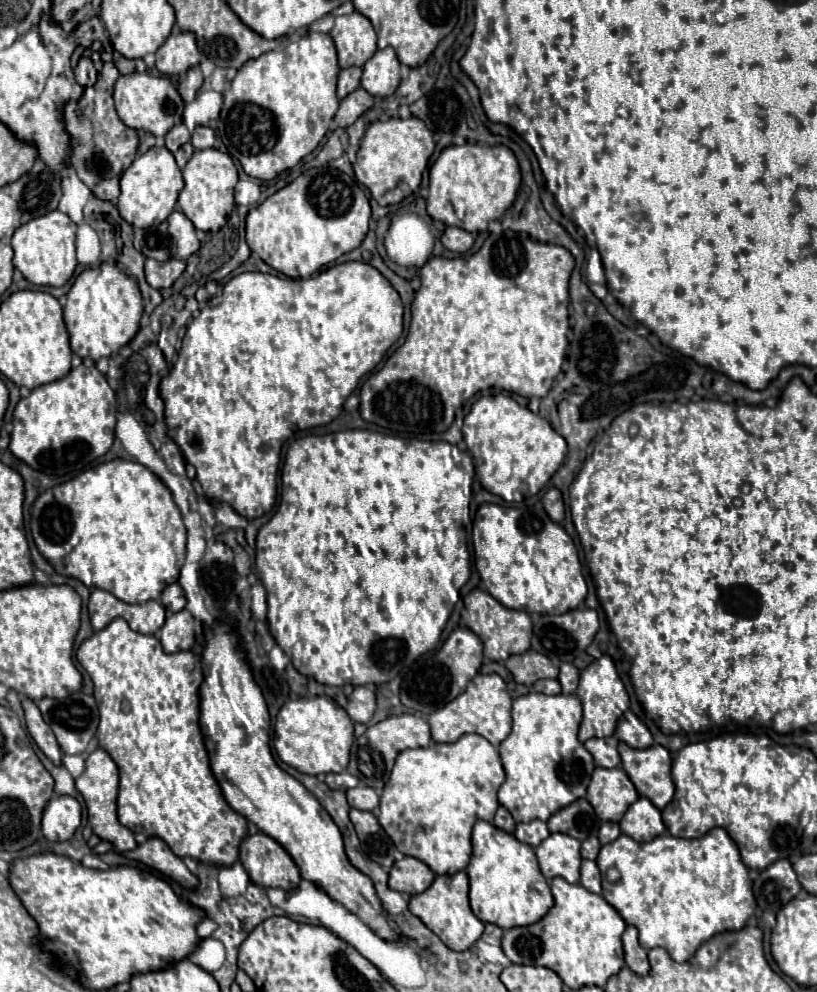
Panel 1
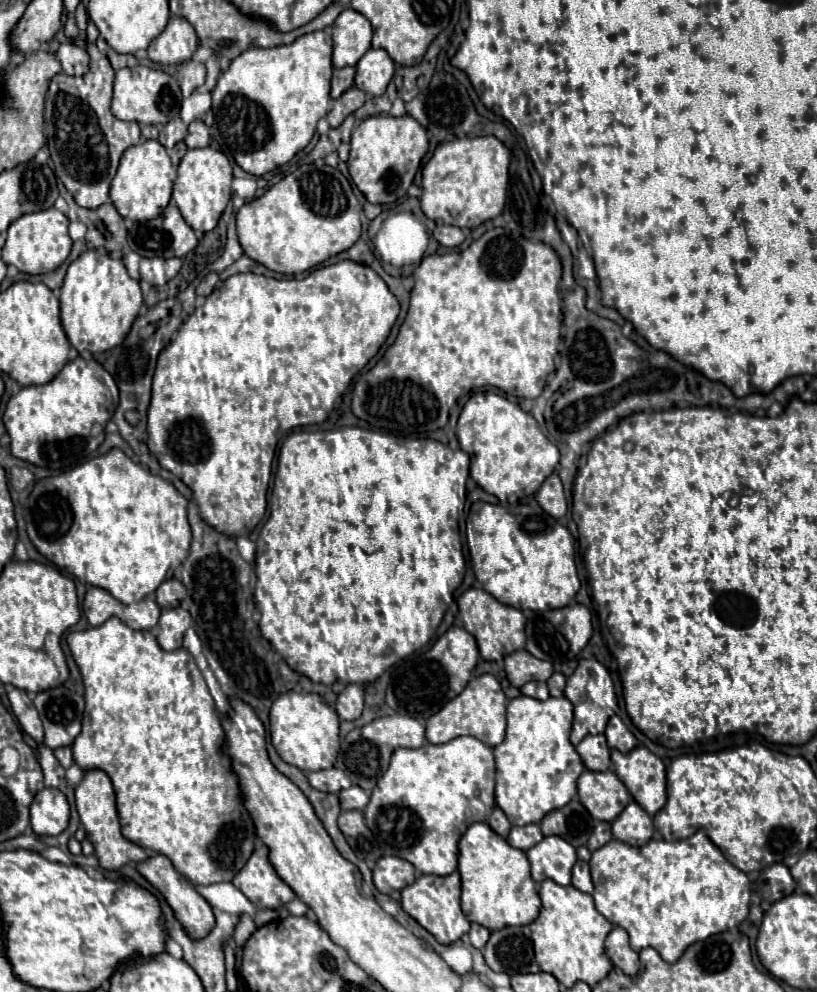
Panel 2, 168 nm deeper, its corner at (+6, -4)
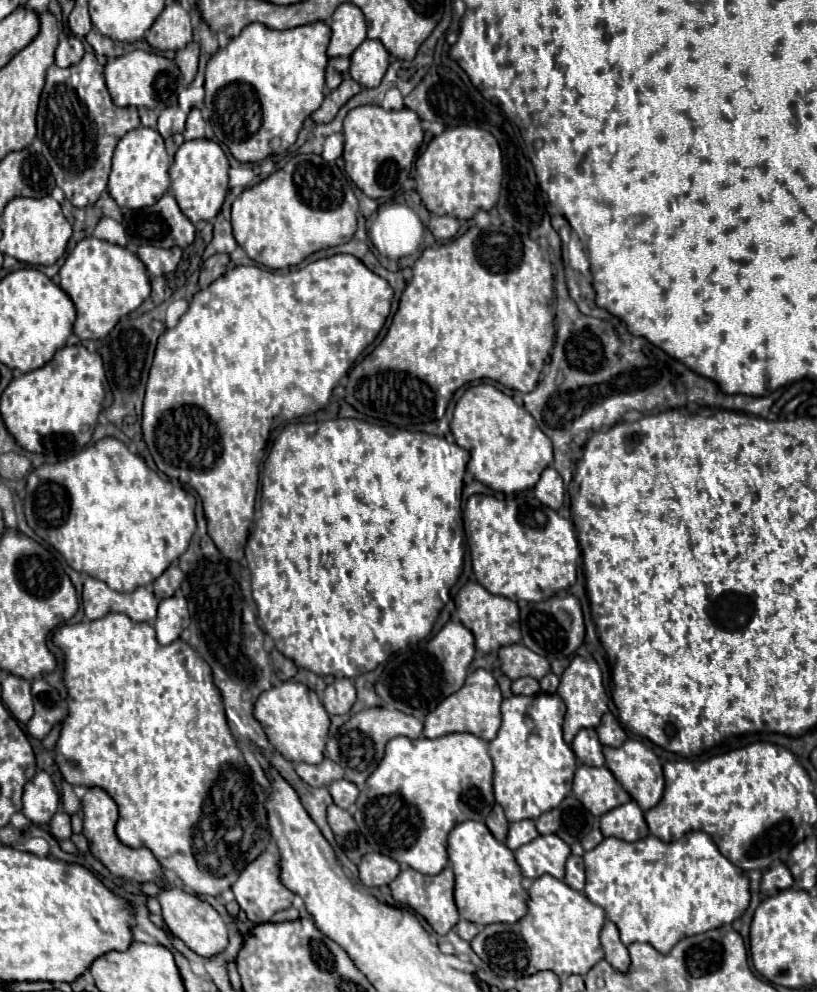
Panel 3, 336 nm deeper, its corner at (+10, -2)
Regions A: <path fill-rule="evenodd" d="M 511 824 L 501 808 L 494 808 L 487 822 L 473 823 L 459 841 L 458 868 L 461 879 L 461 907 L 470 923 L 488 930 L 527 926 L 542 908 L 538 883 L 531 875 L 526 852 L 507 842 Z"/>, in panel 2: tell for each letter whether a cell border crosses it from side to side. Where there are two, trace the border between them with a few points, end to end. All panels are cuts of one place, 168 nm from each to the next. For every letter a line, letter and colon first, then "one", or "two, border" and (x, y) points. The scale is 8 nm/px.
A: two, border (487, 822), (498, 834), (506, 839)

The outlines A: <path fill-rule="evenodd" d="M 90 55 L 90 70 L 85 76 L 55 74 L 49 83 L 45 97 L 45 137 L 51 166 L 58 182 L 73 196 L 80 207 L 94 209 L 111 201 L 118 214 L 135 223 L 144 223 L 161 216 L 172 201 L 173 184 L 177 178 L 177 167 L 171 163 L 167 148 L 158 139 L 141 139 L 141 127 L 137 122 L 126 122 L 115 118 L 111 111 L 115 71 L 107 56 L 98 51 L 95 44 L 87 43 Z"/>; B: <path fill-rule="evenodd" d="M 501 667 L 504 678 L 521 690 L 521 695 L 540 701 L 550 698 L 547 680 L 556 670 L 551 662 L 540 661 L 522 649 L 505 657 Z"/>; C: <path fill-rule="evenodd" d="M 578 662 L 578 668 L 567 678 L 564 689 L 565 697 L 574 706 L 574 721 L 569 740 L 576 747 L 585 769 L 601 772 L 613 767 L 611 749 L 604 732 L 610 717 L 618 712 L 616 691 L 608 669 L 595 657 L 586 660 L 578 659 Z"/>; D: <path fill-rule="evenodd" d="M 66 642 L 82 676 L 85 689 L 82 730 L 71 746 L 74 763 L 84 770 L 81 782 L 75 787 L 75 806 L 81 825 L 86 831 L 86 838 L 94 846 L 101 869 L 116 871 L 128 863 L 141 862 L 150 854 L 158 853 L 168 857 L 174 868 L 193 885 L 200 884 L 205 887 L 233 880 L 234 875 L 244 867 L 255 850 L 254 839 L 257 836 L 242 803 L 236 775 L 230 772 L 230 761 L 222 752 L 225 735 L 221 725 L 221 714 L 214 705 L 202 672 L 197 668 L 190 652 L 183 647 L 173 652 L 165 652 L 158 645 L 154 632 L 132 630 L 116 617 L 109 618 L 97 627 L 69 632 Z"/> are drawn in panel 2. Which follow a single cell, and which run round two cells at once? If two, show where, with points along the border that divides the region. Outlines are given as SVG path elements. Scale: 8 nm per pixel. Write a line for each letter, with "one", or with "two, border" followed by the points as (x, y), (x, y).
A: two, border (143, 141), (132, 145), (121, 156), (109, 186), (109, 200)
B: two, border (546, 683), (536, 680), (527, 681), (518, 688)
C: two, border (603, 733), (589, 734), (576, 746)
D: two, border (84, 771), (95, 767), (108, 776), (115, 799), (120, 832), (149, 854)

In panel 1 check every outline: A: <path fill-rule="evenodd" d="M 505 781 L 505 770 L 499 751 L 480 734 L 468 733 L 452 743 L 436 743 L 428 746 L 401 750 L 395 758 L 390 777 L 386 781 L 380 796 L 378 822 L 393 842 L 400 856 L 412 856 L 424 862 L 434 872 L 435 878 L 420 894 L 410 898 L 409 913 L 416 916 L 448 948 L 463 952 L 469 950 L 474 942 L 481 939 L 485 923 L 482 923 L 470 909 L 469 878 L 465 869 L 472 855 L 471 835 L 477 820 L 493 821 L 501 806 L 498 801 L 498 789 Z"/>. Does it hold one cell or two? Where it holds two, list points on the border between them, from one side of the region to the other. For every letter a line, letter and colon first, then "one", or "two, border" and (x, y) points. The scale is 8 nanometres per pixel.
A: two, border (464, 870), (461, 869), (450, 875), (435, 875)

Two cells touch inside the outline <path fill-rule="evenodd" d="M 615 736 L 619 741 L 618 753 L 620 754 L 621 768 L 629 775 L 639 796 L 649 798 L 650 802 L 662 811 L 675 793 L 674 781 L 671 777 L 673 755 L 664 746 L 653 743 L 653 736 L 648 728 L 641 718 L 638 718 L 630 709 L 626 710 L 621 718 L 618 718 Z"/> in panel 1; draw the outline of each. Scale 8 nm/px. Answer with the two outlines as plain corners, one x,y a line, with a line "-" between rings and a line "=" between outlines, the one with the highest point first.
630,709
618,718
615,736
618,741
626,743
630,748
644,749
653,744
653,736
648,728
=
619,741
618,753
621,768
629,775
639,796
649,798
662,811
675,793
671,777
673,755
670,751
655,743
644,749
636,749

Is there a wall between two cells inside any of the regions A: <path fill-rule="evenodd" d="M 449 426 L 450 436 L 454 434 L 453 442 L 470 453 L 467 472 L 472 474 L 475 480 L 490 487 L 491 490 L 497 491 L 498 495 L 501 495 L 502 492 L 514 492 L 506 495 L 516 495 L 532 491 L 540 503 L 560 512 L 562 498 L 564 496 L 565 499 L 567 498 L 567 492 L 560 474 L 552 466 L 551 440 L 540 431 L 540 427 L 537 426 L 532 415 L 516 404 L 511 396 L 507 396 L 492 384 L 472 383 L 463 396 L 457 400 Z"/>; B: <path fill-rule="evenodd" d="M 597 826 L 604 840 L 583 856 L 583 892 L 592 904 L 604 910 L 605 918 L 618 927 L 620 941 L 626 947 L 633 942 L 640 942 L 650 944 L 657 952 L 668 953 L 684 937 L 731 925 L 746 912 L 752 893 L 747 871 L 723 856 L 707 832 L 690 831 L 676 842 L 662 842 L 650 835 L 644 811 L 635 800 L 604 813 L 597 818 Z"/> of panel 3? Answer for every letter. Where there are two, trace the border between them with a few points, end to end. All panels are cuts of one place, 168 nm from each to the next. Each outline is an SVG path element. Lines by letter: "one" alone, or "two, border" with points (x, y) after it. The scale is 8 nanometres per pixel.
A: two, border (551, 466), (547, 466), (540, 473), (532, 490)
B: two, border (649, 835), (635, 841), (627, 841), (613, 836), (604, 837)

